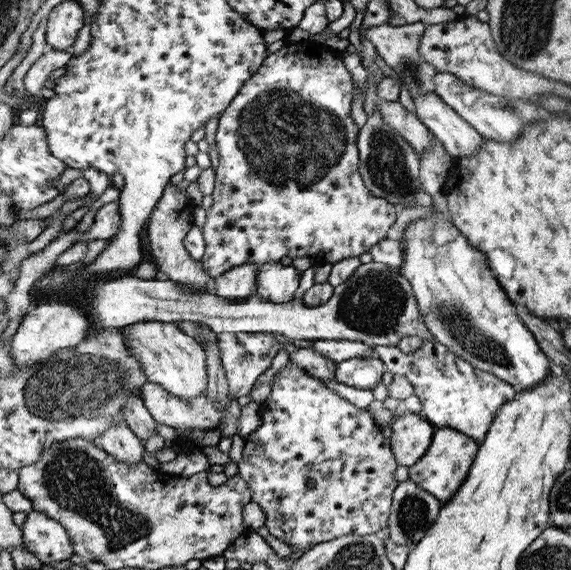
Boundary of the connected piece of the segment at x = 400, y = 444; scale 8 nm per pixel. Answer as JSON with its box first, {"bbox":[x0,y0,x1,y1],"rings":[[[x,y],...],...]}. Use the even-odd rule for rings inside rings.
{"bbox":[391,413,436,468],"rings":[[[403,413],[392,419],[391,447],[400,466],[410,468],[425,455],[433,440],[436,428],[425,417],[415,413]]]}

